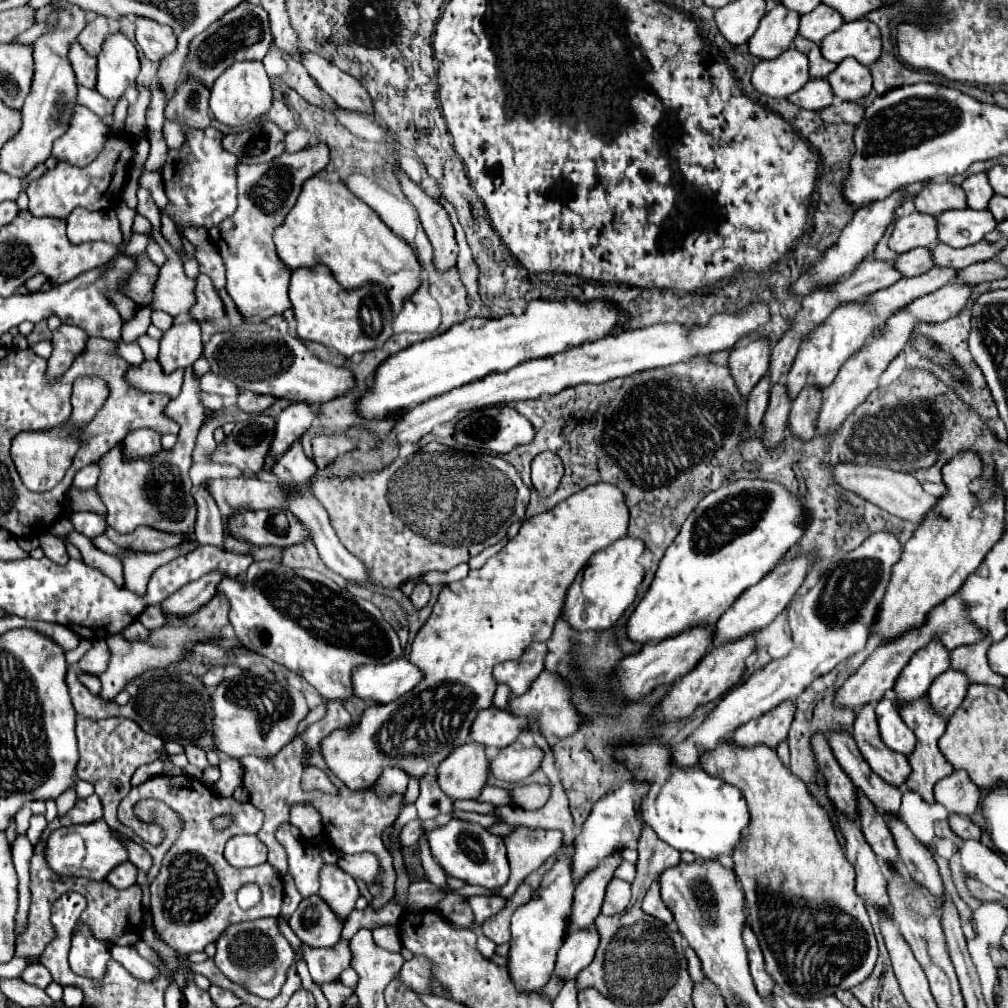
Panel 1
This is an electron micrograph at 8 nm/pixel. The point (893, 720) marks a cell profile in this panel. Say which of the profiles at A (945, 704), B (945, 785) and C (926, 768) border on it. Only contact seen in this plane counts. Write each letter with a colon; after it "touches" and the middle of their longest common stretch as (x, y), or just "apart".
A: apart
B: apart
C: touches (908, 726)

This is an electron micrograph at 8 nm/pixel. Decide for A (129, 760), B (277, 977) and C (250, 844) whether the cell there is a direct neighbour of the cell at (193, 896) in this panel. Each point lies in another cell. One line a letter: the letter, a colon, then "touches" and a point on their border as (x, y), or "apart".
A: touches (131, 827)
B: touches (244, 921)
C: touches (227, 860)

